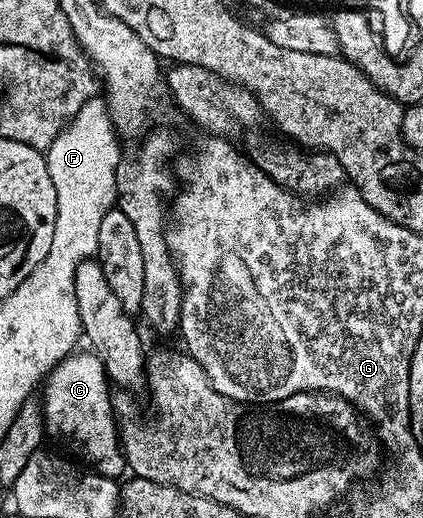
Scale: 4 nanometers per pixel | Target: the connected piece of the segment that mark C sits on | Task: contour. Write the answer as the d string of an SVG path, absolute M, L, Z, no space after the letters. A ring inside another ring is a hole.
M91 350L81 351L74 351L60 360L44 379L45 430L59 443L66 444L70 448L68 451L92 471L100 476L117 478L121 471L126 471L127 465L125 455L121 453L119 421L113 411L111 391L109 392L111 381L105 375L101 359Z

